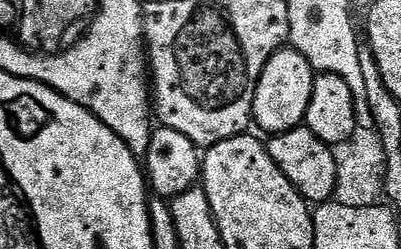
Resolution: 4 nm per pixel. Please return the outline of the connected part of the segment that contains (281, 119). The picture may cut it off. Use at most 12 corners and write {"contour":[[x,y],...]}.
{"contour":[[282,47],[263,67],[254,126],[276,135],[298,128],[315,70]]}

